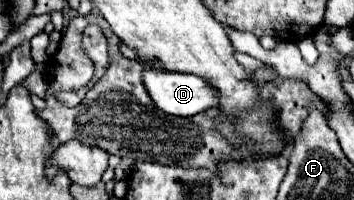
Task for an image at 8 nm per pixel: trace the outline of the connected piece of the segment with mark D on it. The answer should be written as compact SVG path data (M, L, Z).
M143 72L143 82L155 106L173 116L195 116L219 104L215 86L195 74L181 72Z

